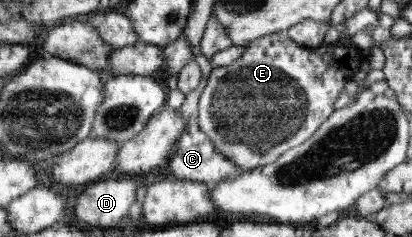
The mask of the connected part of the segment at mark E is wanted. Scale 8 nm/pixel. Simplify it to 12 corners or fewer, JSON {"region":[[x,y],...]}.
{"region":[[256,38],[212,68],[199,128],[240,173],[331,116],[370,54]]}

